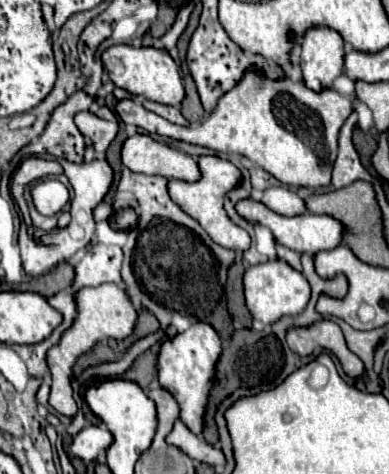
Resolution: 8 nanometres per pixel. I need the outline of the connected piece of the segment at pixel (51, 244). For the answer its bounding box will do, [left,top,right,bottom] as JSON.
[18,159,112,277]

